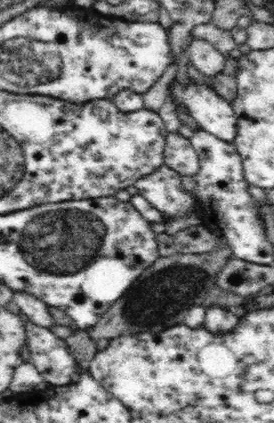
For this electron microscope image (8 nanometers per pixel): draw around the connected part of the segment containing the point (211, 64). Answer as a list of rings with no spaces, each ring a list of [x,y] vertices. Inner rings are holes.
[[[193,37],[186,50],[193,66],[205,76],[215,76],[223,72],[226,57],[207,40]]]

